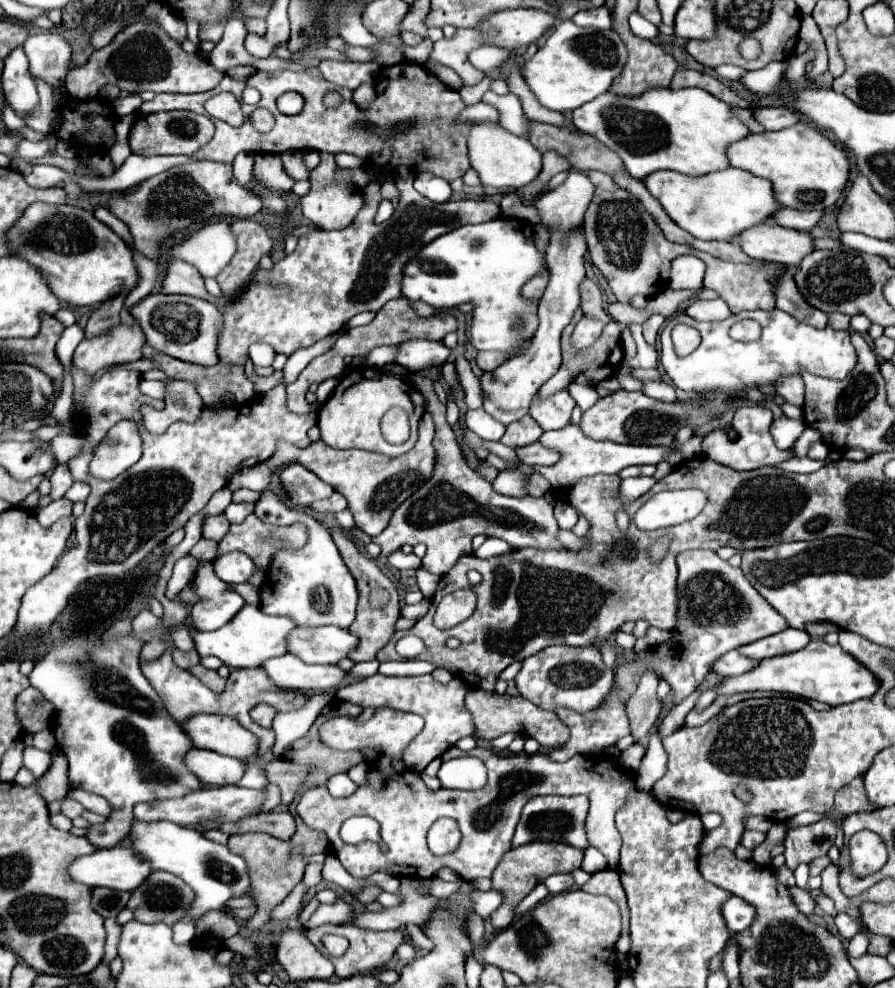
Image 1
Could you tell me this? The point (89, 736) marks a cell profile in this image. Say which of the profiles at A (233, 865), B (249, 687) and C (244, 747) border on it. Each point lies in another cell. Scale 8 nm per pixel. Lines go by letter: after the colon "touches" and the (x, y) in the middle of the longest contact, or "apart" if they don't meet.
A: touches (129, 829)
B: touches (158, 695)
C: touches (188, 735)

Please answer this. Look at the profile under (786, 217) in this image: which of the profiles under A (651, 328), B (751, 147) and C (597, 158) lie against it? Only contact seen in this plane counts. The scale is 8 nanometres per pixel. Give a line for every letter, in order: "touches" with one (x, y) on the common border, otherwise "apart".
A: apart
B: touches (803, 210)
C: apart

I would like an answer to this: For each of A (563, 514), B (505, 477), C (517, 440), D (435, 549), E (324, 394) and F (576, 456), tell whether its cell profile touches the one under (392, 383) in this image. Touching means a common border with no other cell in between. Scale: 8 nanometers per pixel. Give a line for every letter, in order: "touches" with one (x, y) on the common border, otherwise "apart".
A: apart
B: apart
C: apart
D: touches (416, 387)
E: touches (331, 394)
F: apart

